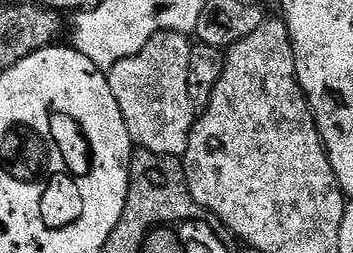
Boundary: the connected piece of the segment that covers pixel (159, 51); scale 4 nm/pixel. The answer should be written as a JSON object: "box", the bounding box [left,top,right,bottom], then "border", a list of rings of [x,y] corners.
{"box":[108,33,197,157],"border":[[[155,33],[141,50],[114,63],[108,70],[108,83],[117,105],[121,107],[122,119],[129,131],[131,142],[138,148],[155,154],[181,157],[188,145],[188,135],[194,125],[197,111],[191,107],[187,87],[187,65],[192,44],[182,33]]]}

